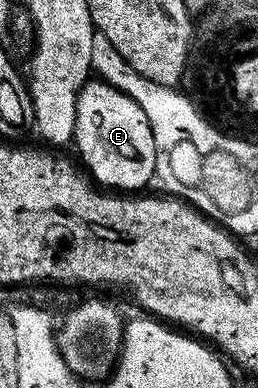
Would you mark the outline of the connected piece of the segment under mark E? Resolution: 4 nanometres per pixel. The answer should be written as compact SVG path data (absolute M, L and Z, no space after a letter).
M88 81L79 90L73 147L79 150L83 158L82 166L86 174L100 188L135 193L138 187L156 178L157 149L149 117L145 117L141 105L137 105L133 97L121 93L108 83Z

